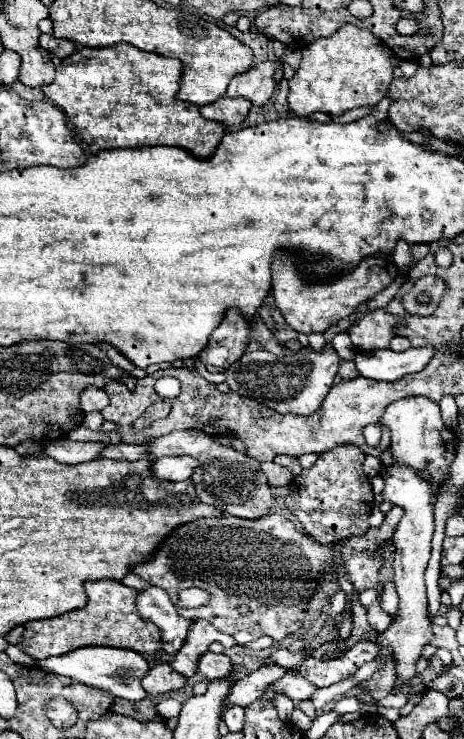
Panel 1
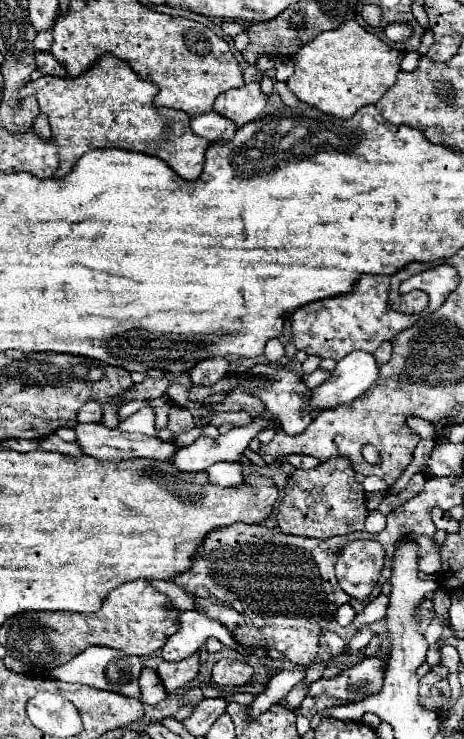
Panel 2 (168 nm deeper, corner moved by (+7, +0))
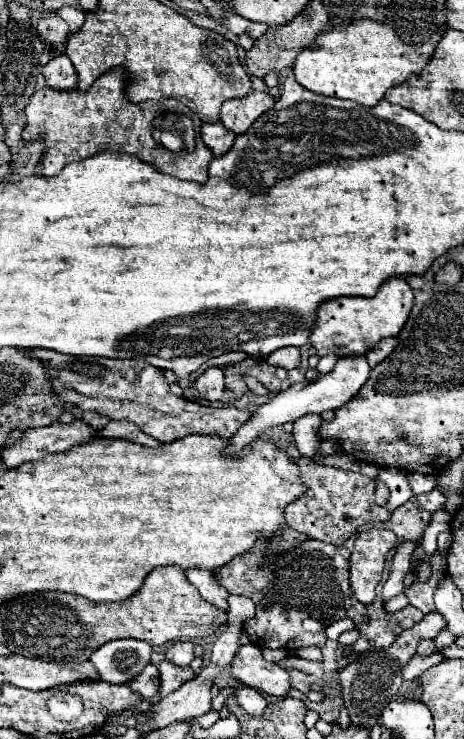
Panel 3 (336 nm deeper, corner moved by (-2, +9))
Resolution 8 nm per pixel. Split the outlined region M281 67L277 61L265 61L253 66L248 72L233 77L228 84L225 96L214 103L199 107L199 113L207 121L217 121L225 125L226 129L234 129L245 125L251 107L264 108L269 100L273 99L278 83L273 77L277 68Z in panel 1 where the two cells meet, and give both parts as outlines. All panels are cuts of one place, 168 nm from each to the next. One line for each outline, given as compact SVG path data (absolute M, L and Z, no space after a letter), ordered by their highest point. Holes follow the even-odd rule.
M268 60L253 66L253 69L230 80L225 96L244 98L253 106L264 108L276 93L278 83L273 75L279 67L277 61Z
M226 96L214 103L199 107L199 113L207 121L217 121L226 129L234 129L245 125L250 108L254 107L244 98L228 98Z

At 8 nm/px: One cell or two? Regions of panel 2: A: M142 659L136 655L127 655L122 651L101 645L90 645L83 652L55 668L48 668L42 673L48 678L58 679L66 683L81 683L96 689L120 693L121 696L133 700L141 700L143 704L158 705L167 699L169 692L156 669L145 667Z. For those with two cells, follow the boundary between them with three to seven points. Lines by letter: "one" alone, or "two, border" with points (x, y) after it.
A: two, border (142, 667), (137, 681), (140, 699)

